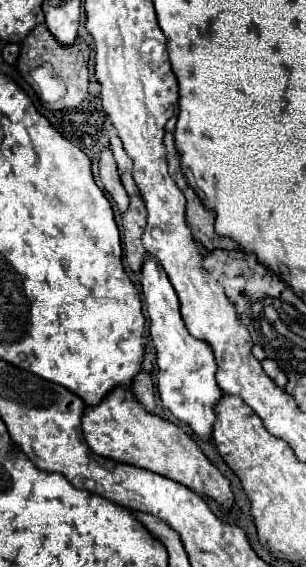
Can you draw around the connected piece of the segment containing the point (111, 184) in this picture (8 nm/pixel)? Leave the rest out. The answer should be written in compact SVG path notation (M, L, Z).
M103 150L101 152L101 160L99 160L99 178L105 186L105 190L111 194L111 198L115 200L117 208L121 214L125 214L127 206L129 206L129 194L125 192L123 184L121 184L121 178L117 174L117 164L115 164L115 158L111 154L111 150Z

